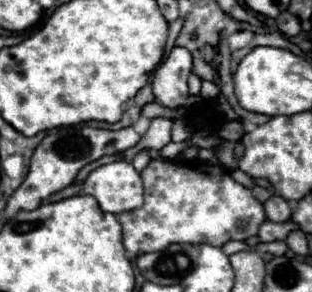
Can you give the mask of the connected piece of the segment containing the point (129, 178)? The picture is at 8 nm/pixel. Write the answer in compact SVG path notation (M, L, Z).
M113 162L95 168L83 192L93 196L103 212L121 214L143 206L143 184L139 172L129 162Z

